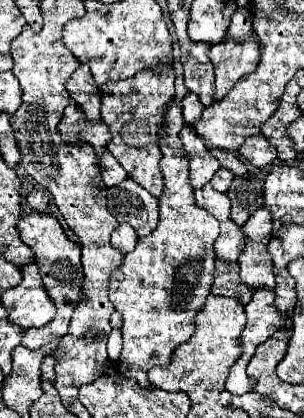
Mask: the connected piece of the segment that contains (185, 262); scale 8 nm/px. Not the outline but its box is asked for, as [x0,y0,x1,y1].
[109,103,219,389]

